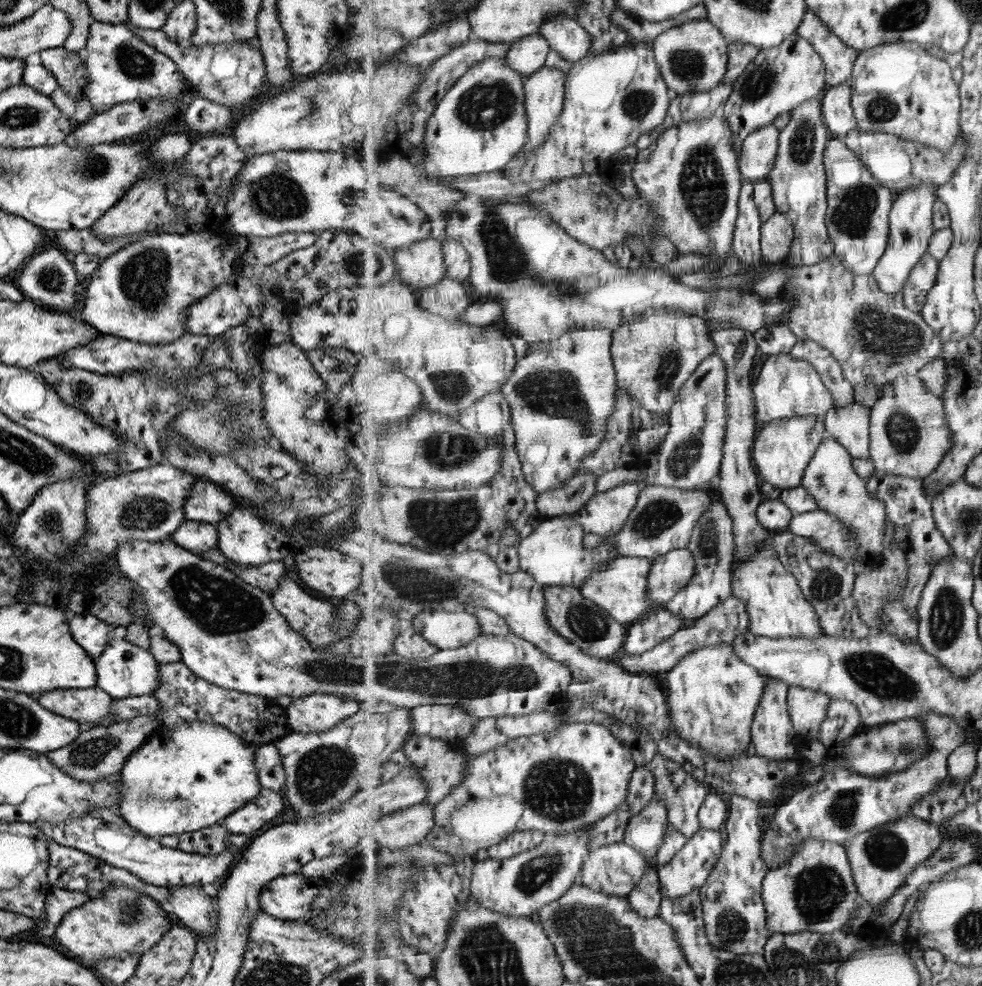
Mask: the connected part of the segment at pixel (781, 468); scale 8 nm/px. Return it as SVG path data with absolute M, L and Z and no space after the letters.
M803 415L774 421L767 427L761 428L753 448L753 461L761 478L775 484L777 488L791 489L801 486L807 467L826 436L823 416Z

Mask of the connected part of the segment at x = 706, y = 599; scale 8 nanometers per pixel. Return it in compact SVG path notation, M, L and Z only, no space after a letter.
M720 475L712 480L708 491L713 499L713 504L697 523L696 531L688 548L693 551L697 559L696 575L685 588L682 588L667 604L663 606L669 612L684 618L693 620L703 618L718 604L724 602L734 594L732 580L734 579L734 548L736 547L735 523L729 515L728 505L724 503L724 497L720 492Z

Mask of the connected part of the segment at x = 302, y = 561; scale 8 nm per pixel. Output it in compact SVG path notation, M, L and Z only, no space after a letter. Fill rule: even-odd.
M311 546L295 558L295 570L303 586L343 600L361 580L359 562L329 547Z

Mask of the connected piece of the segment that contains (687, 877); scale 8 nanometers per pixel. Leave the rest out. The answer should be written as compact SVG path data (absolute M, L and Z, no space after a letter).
M701 828L697 831L678 852L678 856L675 856L667 866L659 867L661 896L677 900L679 896L687 896L704 887L720 862L724 851L723 842L723 834L717 830Z

